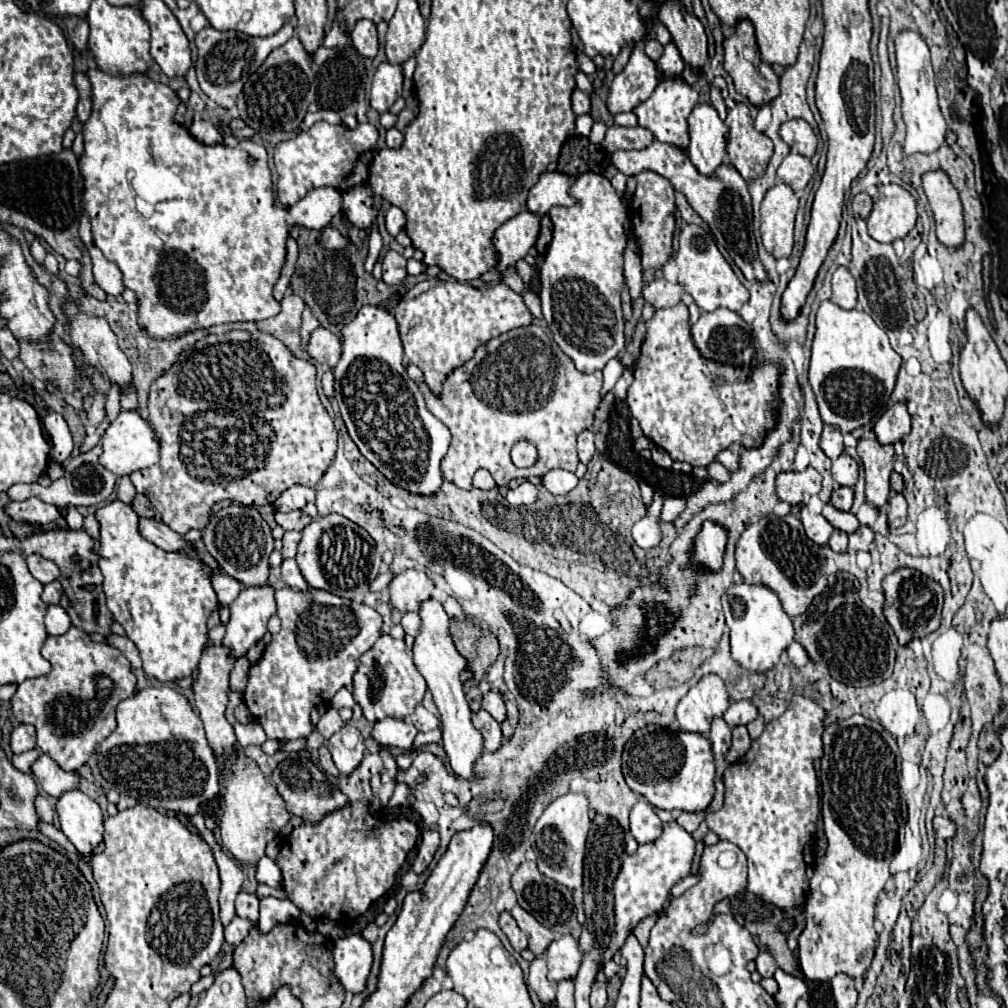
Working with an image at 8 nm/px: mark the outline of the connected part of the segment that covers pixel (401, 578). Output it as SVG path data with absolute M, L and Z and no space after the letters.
M405 570L393 578L389 584L391 604L401 612L415 612L419 610L421 602L431 598L435 584L433 580L421 570Z

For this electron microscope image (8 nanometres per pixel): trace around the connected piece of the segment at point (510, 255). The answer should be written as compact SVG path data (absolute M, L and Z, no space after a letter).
M523 210L515 218L507 220L493 234L495 250L495 272L503 272L507 266L513 266L517 260L525 258L527 252L535 246L539 236L539 216Z

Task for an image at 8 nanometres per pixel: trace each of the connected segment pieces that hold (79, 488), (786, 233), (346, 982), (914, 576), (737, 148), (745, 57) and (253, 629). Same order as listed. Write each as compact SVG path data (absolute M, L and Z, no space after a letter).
M97 444L95 448L91 448L89 452L85 454L79 454L75 458L71 458L69 462L69 470L65 472L65 476L61 476L59 480L55 480L49 488L43 488L41 484L33 482L33 484L15 484L7 490L7 496L9 500L15 500L15 502L23 502L31 496L37 496L41 498L43 502L49 502L49 504L55 504L57 508L69 508L69 506L99 506L99 502L105 502L111 492L113 492L113 486L115 486L115 480L117 476L111 474L107 468L103 468L99 464L99 456L101 456L101 444Z
M781 180L771 190L767 190L761 202L763 246L775 258L789 256L793 250L793 226L797 206L799 200L795 192Z
M347 936L335 940L333 960L339 984L351 994L361 994L367 986L367 976L373 964L371 944L363 936Z
M897 568L895 572L883 578L883 592L885 592L885 606L883 614L893 628L899 644L907 644L913 638L923 638L929 632L939 628L941 608L943 608L943 590L937 582L929 580L921 572L913 568Z
M737 104L735 108L727 110L725 124L729 126L727 154L731 164L745 180L763 176L773 154L771 138L755 130L745 104Z
M739 20L735 24L733 34L723 40L723 48L725 48L725 64L723 66L725 66L727 74L733 78L735 90L739 94L747 96L751 100L751 104L763 106L779 94L779 78L777 78L773 66L765 64L761 60L761 54L757 50L757 42L755 42L755 34L753 34L753 24L749 20Z
M269 584L243 588L229 608L231 618L223 644L231 648L233 658L239 658L267 632L267 620L275 614L275 590Z

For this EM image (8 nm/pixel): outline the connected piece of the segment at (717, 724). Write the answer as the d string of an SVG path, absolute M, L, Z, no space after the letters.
M715 718L715 722L711 724L709 740L711 740L715 754L727 754L729 752L729 748L731 748L731 728L723 722L723 718Z

